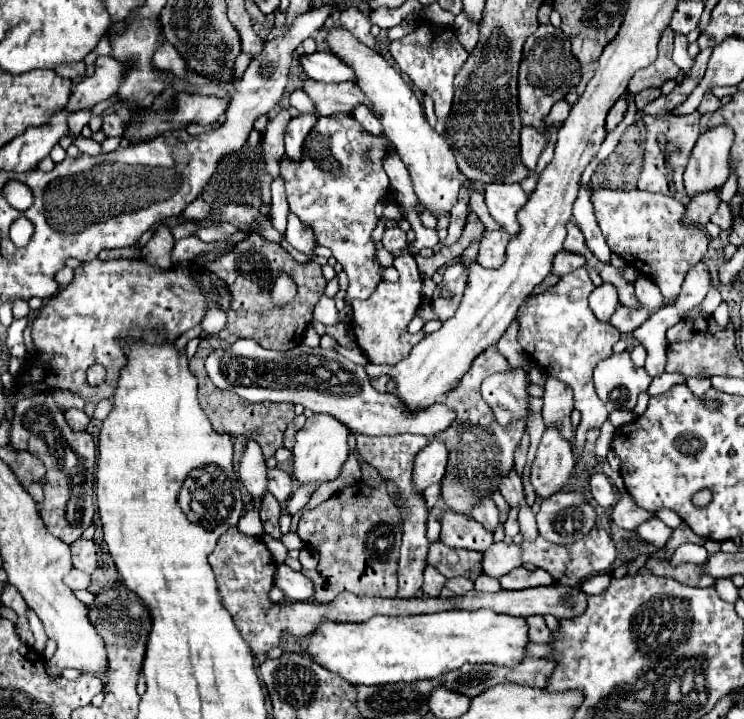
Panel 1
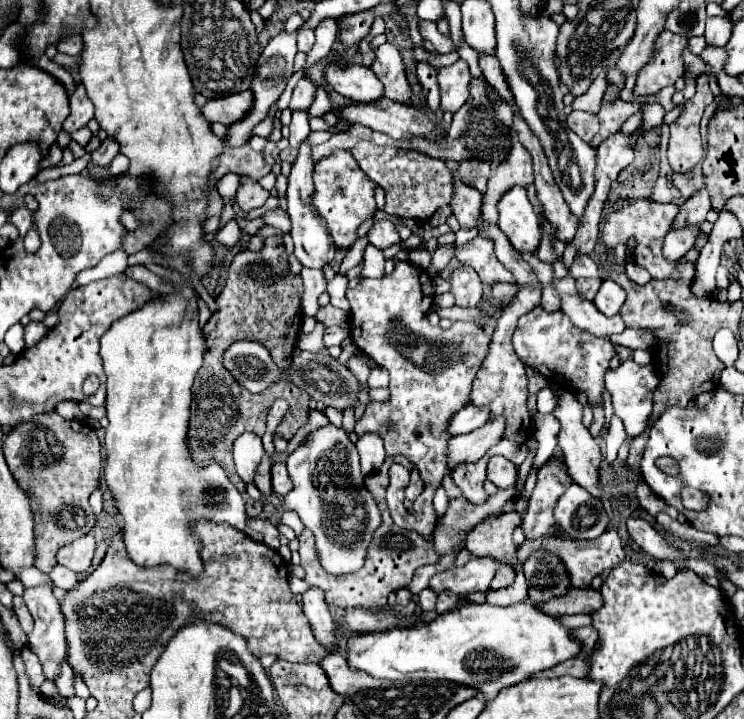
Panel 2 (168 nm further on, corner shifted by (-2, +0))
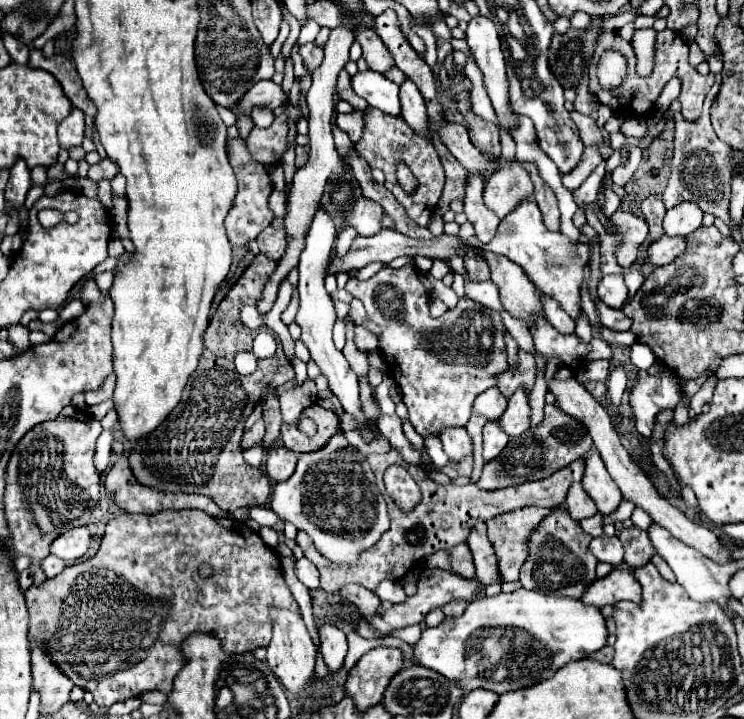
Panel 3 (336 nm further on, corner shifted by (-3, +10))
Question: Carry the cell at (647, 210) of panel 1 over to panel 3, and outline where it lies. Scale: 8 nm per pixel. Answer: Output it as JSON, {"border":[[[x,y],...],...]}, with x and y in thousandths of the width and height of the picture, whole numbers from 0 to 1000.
{"border":[[[872,273],[870,278],[864,278],[862,295],[864,295],[864,303],[872,312],[872,331],[875,331],[875,337],[886,334],[891,328],[891,300],[894,300],[894,287],[891,287],[888,275]]]}

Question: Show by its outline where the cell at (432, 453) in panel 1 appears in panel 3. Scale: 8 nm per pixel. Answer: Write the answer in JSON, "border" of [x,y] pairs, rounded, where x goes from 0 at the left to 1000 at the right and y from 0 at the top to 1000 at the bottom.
{"border":[[[703,540],[684,551],[684,562],[676,579],[671,581],[671,592],[676,592],[687,609],[703,604],[711,595],[711,556]]]}

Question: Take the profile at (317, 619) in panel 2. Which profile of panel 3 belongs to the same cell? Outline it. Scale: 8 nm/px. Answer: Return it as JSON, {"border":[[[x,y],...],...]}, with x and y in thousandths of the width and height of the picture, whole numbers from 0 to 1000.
{"border":[[[437,865],[429,873],[429,890],[431,890],[431,907],[437,915],[437,924],[442,926],[442,935],[453,935],[466,910],[466,887],[461,876],[456,876],[445,865]]]}

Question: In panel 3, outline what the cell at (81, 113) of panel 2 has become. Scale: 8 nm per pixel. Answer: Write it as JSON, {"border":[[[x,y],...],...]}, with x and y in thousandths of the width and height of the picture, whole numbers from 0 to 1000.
{"border":[[[98,150],[95,159],[90,164],[85,164],[79,172],[79,200],[85,206],[109,203],[112,184],[114,184],[114,159],[112,159],[112,153]]]}

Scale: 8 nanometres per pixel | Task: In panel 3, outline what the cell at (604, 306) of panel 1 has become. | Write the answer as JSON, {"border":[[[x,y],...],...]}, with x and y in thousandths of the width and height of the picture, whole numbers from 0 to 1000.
{"border":[[[835,381],[813,384],[802,398],[802,409],[805,409],[805,417],[813,420],[816,426],[835,428],[837,420],[843,417],[843,398],[837,392],[837,384]]]}

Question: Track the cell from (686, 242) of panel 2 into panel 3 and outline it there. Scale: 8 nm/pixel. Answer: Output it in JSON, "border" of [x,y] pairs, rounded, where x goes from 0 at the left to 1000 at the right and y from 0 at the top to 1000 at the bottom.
{"border":[[[891,328],[888,334],[878,337],[870,348],[870,359],[864,364],[864,381],[872,384],[872,378],[883,370],[905,364],[915,350],[921,348],[921,331],[918,328]]]}

